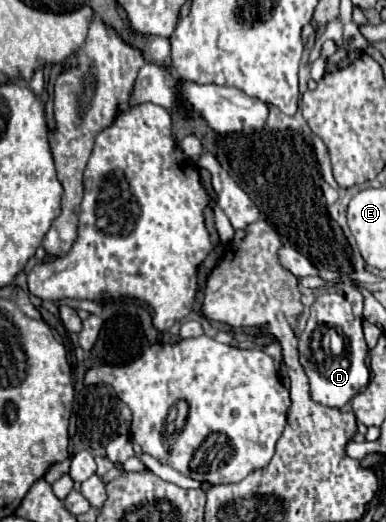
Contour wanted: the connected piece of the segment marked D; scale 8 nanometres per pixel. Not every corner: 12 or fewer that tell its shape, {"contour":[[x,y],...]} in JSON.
{"contour":[[344,294],[310,308],[298,340],[314,402],[368,384],[362,320]]}

